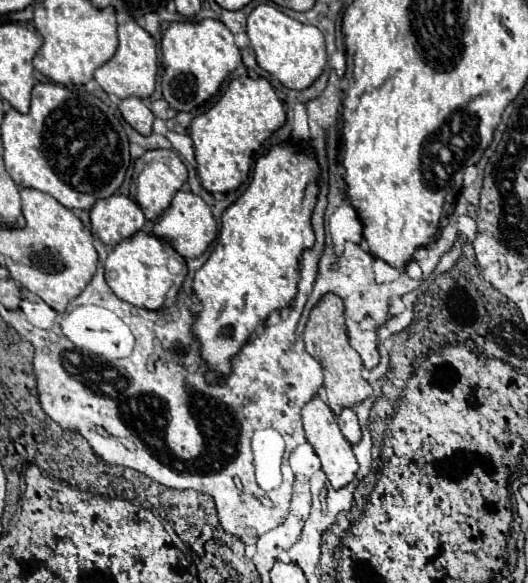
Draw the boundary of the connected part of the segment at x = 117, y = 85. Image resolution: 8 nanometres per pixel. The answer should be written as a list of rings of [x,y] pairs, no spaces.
[[[134,20],[118,26],[118,50],[108,60],[104,66],[100,66],[94,74],[96,82],[102,86],[106,94],[114,94],[116,98],[128,98],[128,96],[138,96],[138,98],[148,98],[154,92],[156,86],[156,72],[158,72],[158,50],[154,38],[140,28]]]

